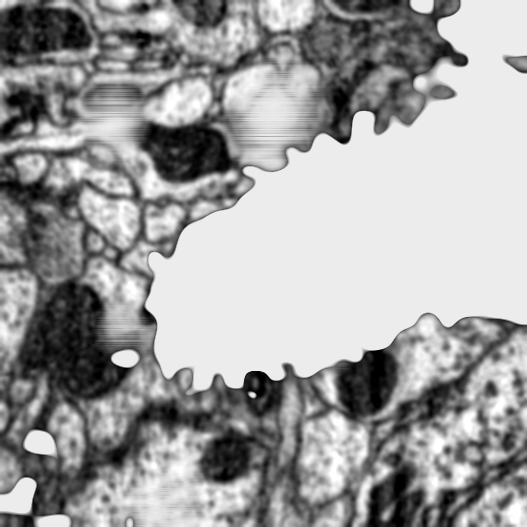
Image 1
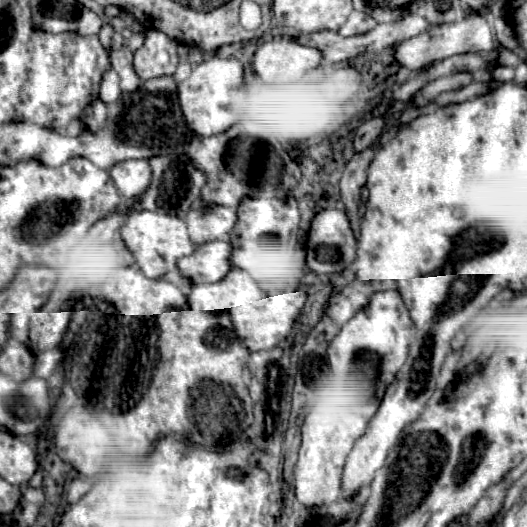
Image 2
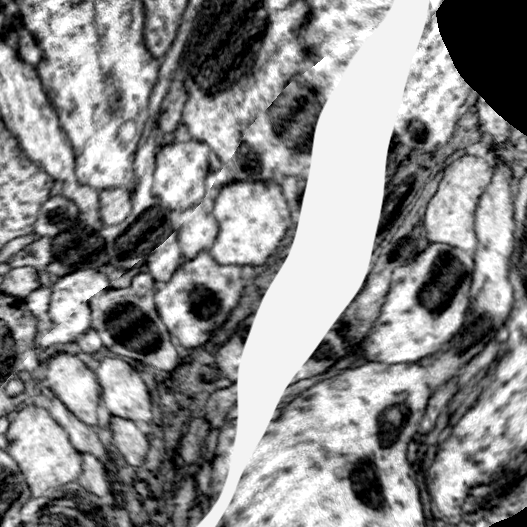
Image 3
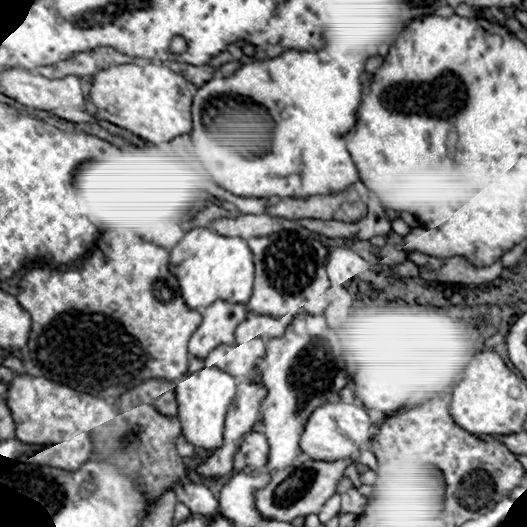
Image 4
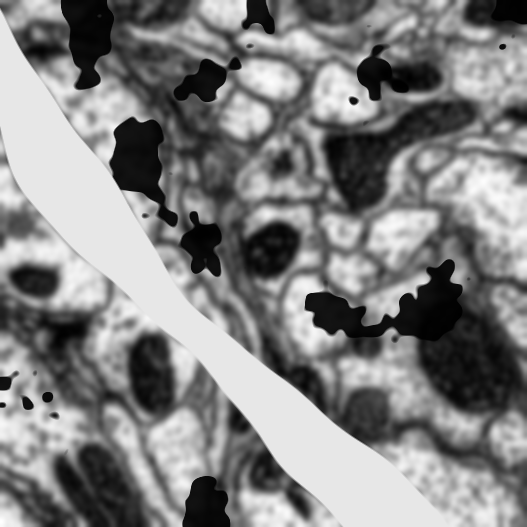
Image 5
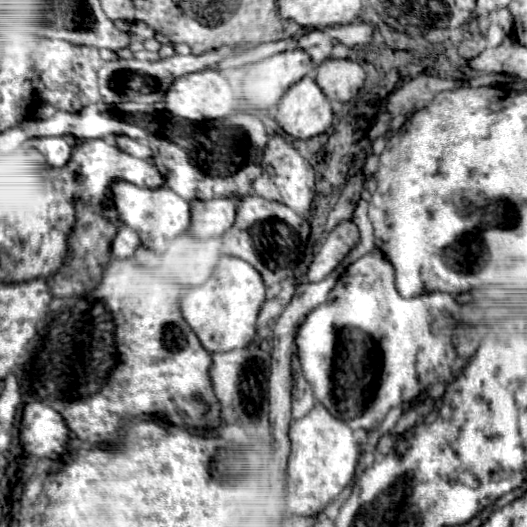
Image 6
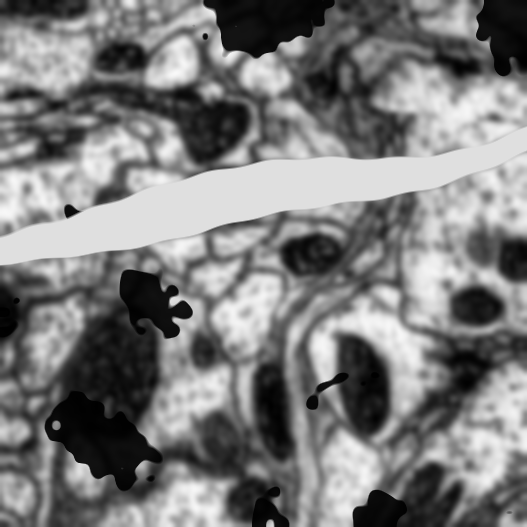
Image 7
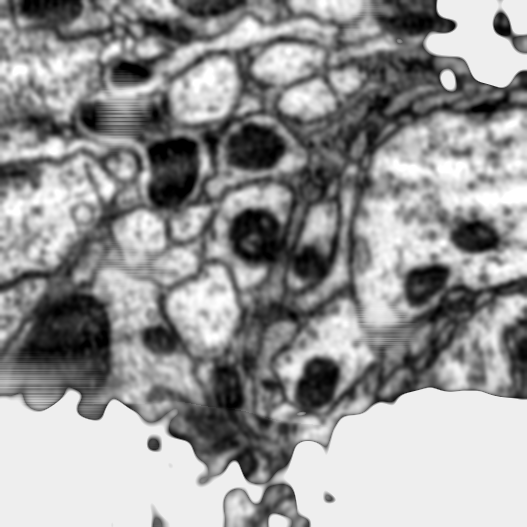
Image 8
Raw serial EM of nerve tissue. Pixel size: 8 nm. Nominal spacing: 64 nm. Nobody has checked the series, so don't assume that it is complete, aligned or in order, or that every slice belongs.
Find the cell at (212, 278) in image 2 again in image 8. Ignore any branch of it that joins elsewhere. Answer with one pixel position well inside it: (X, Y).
(184, 261)

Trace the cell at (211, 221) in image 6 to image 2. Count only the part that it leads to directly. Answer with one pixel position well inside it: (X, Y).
(207, 224)

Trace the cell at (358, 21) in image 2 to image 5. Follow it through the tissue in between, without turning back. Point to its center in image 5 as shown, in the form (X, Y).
(192, 29)

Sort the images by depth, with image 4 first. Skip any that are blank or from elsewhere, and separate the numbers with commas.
4, 1, 6, 7, 5, 8, 3, 2

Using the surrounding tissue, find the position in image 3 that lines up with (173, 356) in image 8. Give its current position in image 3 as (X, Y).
(261, 159)

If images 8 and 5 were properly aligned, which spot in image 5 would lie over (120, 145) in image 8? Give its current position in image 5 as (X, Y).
(426, 143)

